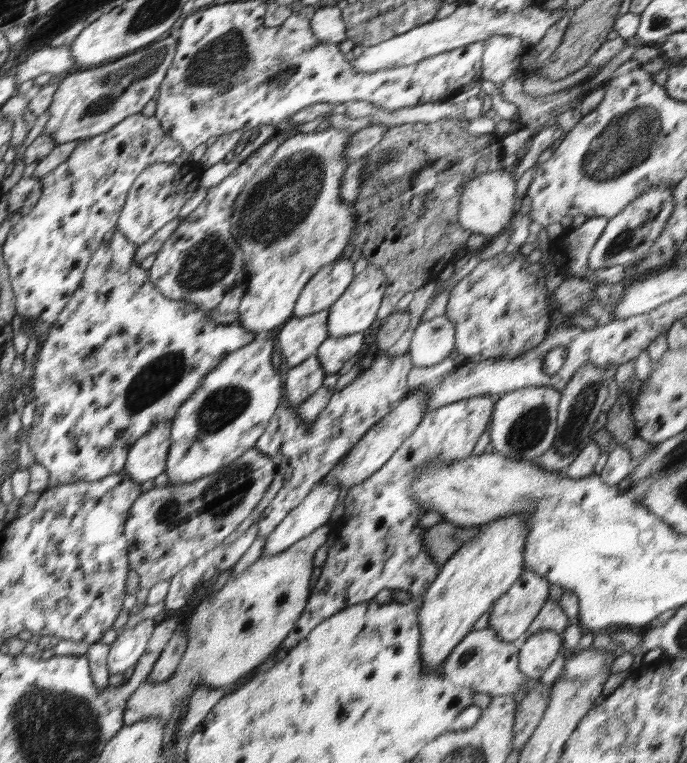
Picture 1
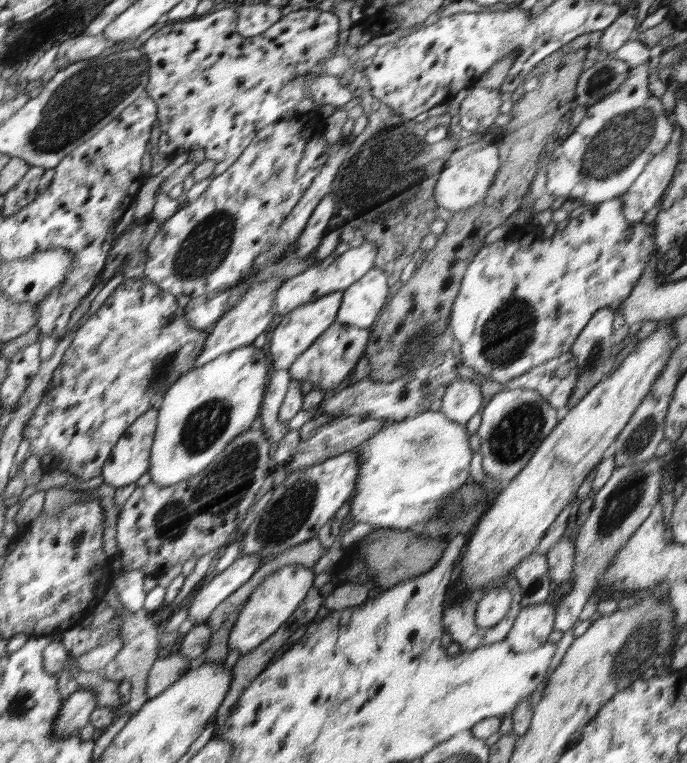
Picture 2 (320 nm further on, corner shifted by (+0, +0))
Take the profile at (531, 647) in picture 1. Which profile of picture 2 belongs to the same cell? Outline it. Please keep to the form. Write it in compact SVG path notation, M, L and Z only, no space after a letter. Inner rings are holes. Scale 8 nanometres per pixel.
M547 603L523 607L506 640L515 651L531 651L542 646L554 631L555 613Z

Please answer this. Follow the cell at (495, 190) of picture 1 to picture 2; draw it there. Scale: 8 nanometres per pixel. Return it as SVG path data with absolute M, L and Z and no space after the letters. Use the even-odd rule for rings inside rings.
M486 135L480 142L470 143L464 148L456 149L436 181L433 193L437 206L454 213L473 207L481 198L484 198L498 170L500 170L499 146L496 142L492 142L489 136Z

